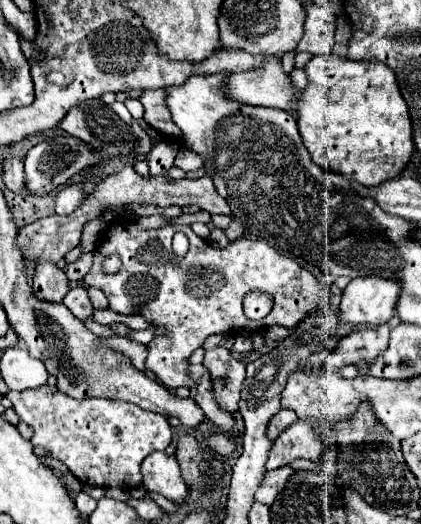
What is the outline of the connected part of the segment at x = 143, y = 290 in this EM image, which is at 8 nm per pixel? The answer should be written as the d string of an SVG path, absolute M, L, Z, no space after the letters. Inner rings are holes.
M114 219L108 225L106 239L94 251L94 265L88 277L84 277L84 283L102 289L112 311L122 315L142 315L152 327L164 327L168 331L148 343L150 353L146 361L146 367L154 371L158 381L168 389L192 389L196 385L190 379L188 361L212 333L238 333L240 329L260 331L270 325L296 329L306 317L314 313L326 315L330 311L328 293L318 285L314 275L262 239L242 239L230 243L226 249L216 249L186 225L142 229L134 219ZM178 231L186 233L190 239L190 249L184 257L178 257L172 251L172 237ZM114 253L120 255L124 267L116 275L106 275L102 273L102 261ZM186 273L188 277L194 277L190 273L200 273L200 281L190 281ZM214 273L218 273L218 279L208 283ZM254 289L266 291L274 297L272 311L258 321L246 319L242 311L244 295Z

